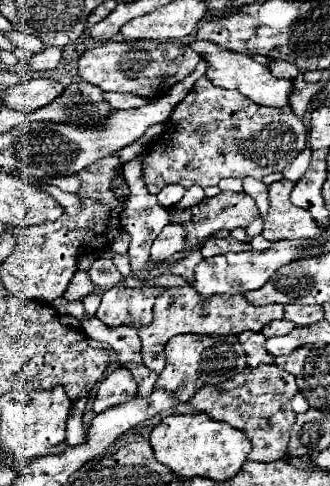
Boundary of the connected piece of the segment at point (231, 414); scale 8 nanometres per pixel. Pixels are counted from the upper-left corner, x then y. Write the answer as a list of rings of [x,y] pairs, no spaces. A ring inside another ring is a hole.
[[[263,364],[259,368],[245,368],[235,374],[231,380],[217,386],[203,386],[195,396],[191,396],[189,404],[195,412],[207,414],[211,420],[227,422],[233,428],[245,432],[251,440],[253,448],[249,452],[249,460],[255,462],[275,462],[287,456],[289,430],[295,424],[295,412],[291,408],[291,398],[299,392],[295,384],[295,376],[277,368],[275,364]]]

